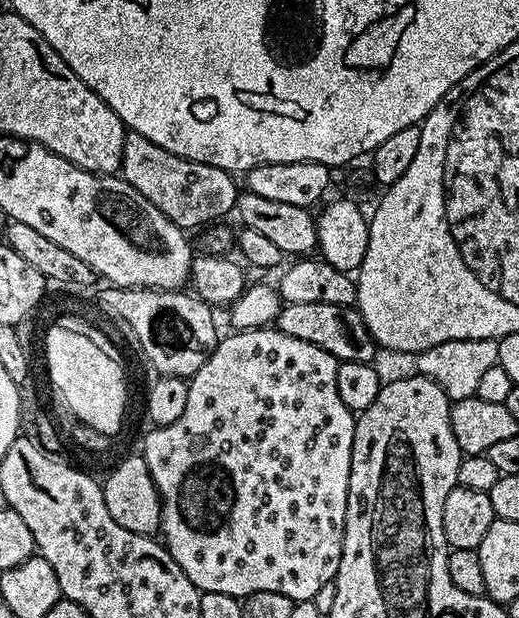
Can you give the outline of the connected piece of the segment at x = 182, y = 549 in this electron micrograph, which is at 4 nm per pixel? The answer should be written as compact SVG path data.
M274 327L240 329L231 335L218 342L208 361L187 381L189 399L185 399L185 411L181 411L180 417L173 419L173 423L152 428L152 433L143 441L141 455L163 503L161 541L181 571L185 571L196 589L204 593L220 593L242 599L257 591L277 591L277 595L285 595L293 602L314 601L321 587L334 582L341 563L356 414L341 403L341 391L337 391L339 362L329 355L329 351L313 347L313 343L305 343L305 339L293 339L293 335L285 335Z

